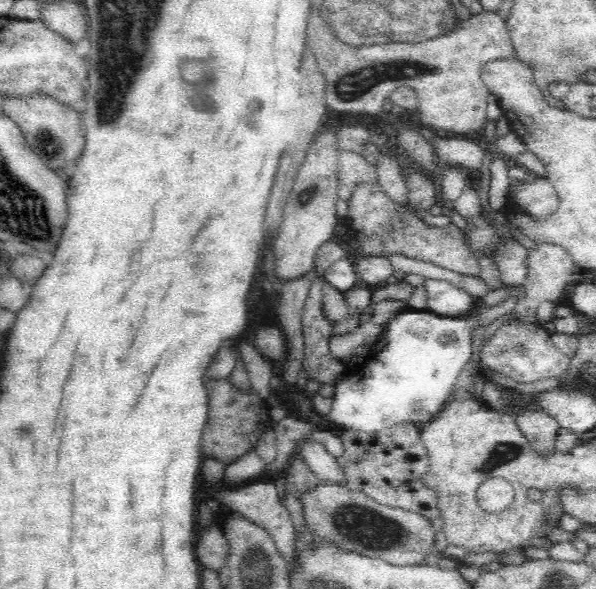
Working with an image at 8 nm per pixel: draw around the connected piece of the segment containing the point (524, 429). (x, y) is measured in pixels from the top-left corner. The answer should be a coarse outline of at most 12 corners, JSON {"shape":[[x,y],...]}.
{"shape":[[534,405],[514,417],[538,455],[556,451],[560,425]]}

